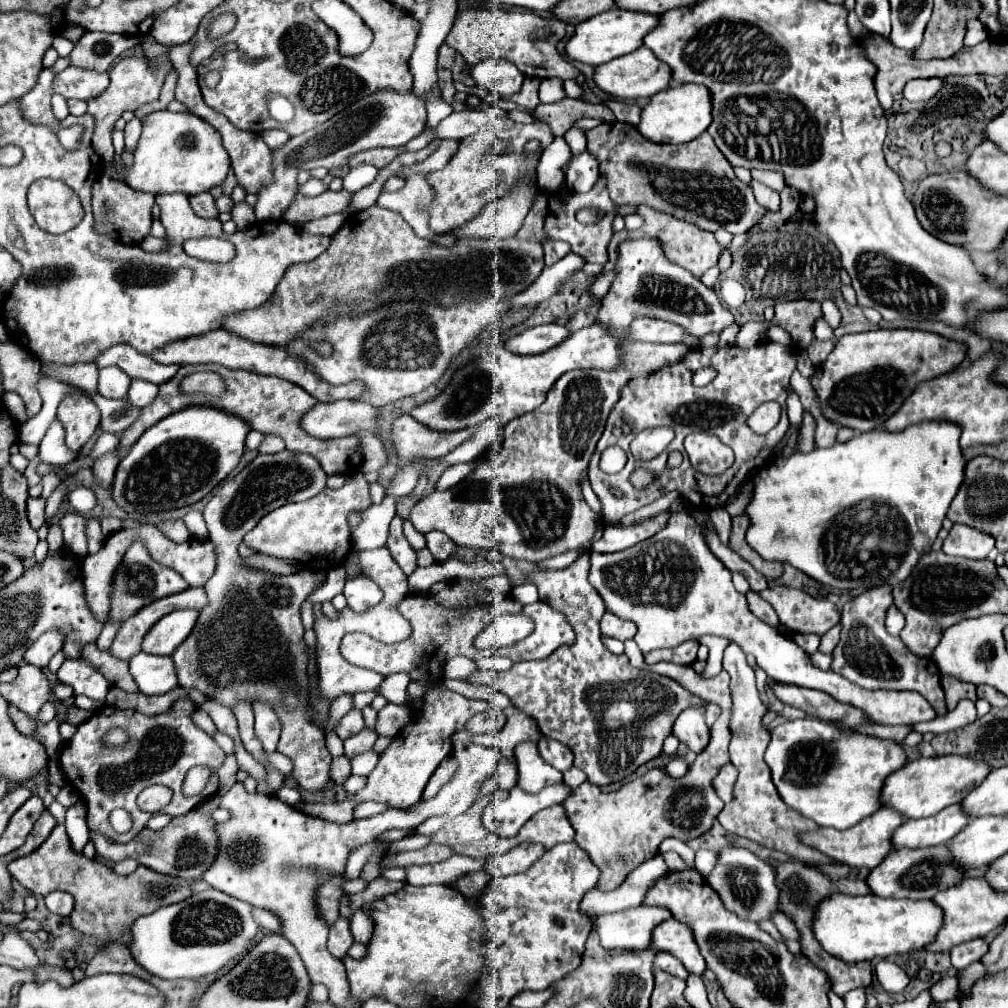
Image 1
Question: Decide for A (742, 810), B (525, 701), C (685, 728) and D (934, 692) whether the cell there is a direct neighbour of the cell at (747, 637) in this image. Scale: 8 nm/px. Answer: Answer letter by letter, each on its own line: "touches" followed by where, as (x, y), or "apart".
A: touches (739, 647)
B: touches (592, 585)
C: apart
D: touches (886, 689)

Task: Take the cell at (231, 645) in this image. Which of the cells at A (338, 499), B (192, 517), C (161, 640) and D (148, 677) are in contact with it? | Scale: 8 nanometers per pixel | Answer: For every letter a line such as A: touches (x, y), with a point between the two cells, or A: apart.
A: touches (281, 506)
B: touches (205, 523)
C: touches (188, 634)
D: touches (175, 669)

